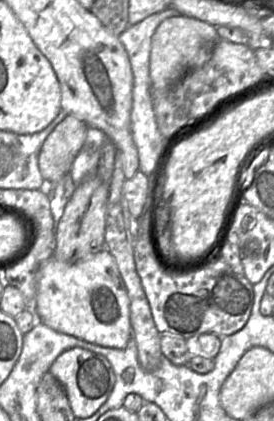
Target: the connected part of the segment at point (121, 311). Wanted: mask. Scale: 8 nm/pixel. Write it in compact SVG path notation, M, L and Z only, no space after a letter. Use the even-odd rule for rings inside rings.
M107 248L77 263L49 258L38 271L34 313L39 322L57 332L103 347L123 349L132 337L129 298Z

